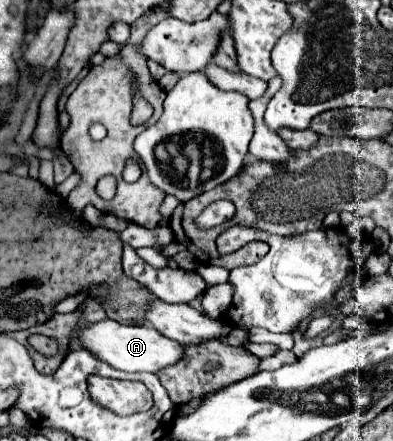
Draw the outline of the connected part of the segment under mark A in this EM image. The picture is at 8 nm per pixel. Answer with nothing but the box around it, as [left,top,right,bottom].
[78,319,184,373]

